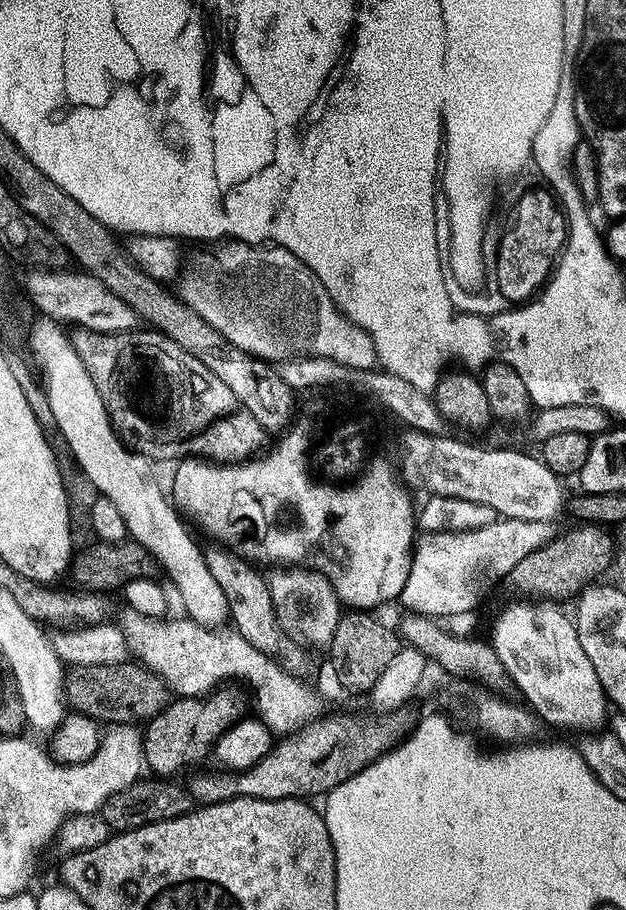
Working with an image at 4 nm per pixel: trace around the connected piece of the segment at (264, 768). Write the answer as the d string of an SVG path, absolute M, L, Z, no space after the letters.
M411 707L395 708L392 712L373 715L373 720L355 720L352 716L317 718L303 728L285 735L280 745L262 757L253 768L245 772L215 770L204 772L186 787L197 805L217 804L235 796L249 796L263 800L282 798L323 797L358 774L367 764L372 764L399 745L414 728Z

